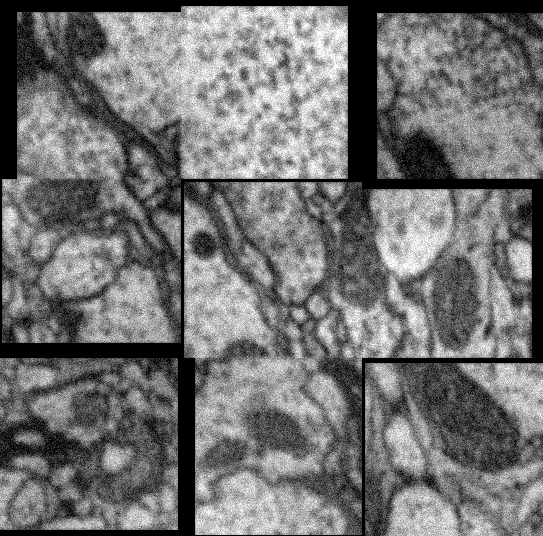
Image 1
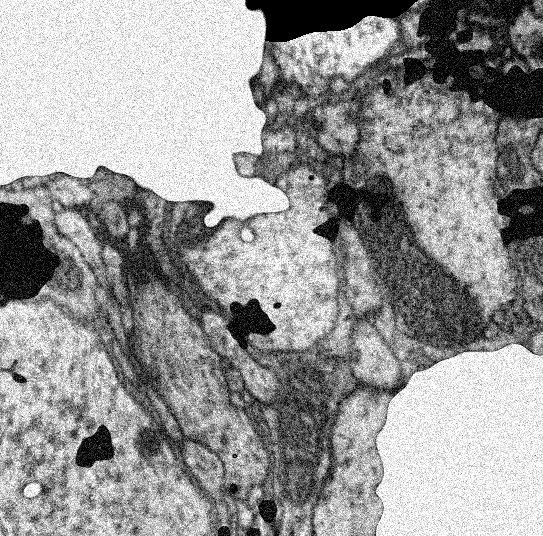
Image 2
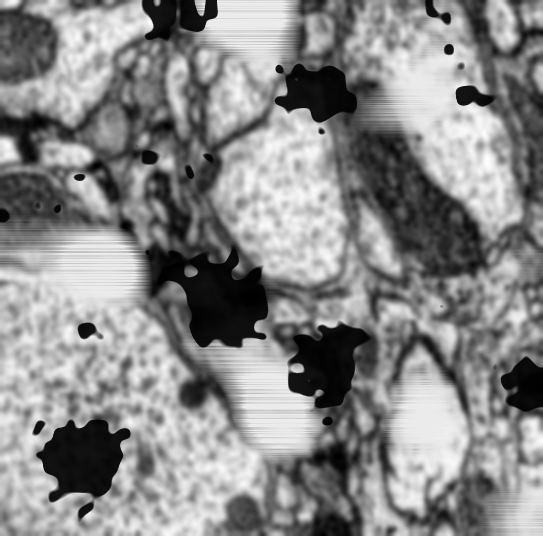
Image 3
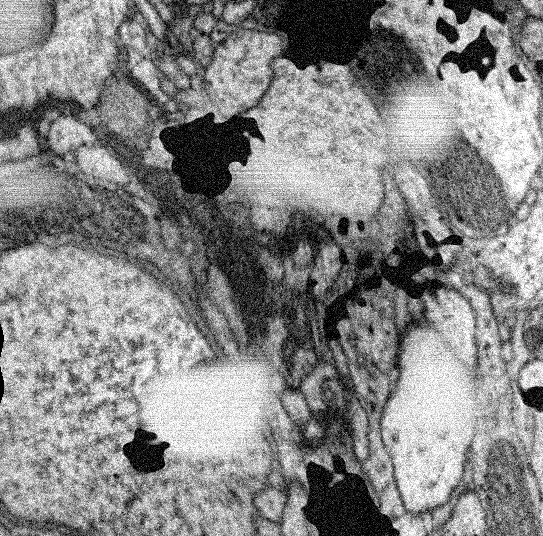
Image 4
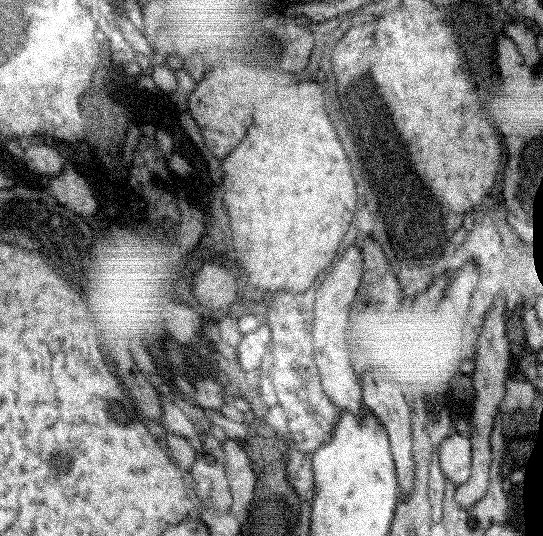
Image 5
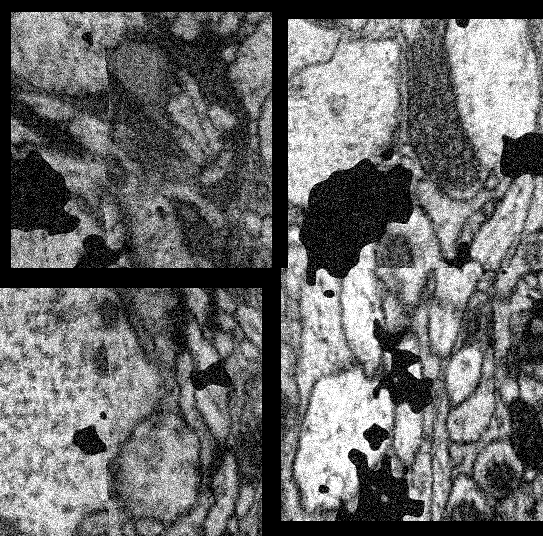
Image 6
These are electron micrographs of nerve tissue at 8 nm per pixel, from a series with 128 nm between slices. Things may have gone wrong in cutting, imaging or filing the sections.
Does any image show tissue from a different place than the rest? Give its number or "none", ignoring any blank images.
none

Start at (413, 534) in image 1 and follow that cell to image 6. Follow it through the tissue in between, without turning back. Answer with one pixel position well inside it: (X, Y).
(345, 433)

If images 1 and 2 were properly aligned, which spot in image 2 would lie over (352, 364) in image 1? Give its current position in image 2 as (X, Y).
(104, 212)

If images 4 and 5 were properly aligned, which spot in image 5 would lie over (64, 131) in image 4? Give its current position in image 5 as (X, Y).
(44, 158)

